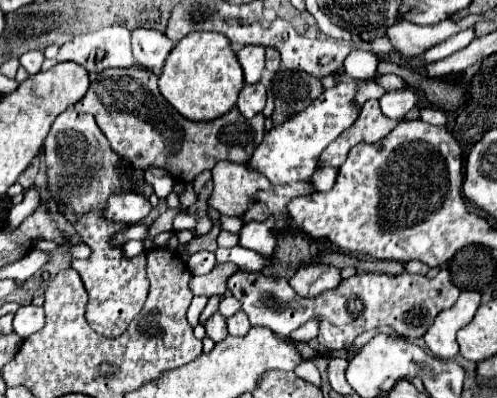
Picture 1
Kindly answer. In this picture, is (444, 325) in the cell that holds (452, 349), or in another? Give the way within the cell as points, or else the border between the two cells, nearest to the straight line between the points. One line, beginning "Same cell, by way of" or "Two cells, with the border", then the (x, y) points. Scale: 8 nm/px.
Same cell, by way of (446, 337)

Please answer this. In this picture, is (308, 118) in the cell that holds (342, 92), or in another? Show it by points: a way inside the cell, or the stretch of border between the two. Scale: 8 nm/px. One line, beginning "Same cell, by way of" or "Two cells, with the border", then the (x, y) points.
Same cell, by way of (349, 92), (344, 99), (329, 105)

